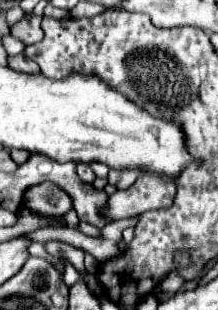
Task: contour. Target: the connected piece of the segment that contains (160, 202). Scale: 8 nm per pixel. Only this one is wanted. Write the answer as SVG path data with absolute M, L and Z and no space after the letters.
M143 174L131 188L117 190L109 196L109 208L105 214L113 220L121 220L139 216L147 210L169 208L173 204L175 192L177 188L173 180L161 180L161 176Z

